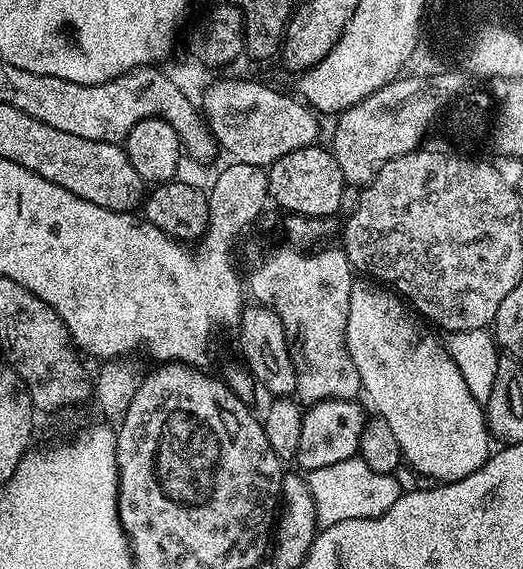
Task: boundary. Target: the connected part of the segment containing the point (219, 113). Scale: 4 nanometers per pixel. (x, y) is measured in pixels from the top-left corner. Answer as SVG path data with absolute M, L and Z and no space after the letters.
M214 81L203 95L200 109L215 142L221 148L223 145L234 161L268 167L276 159L319 140L315 110L294 97L256 81Z

